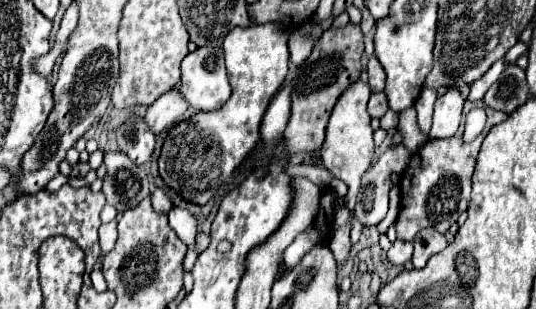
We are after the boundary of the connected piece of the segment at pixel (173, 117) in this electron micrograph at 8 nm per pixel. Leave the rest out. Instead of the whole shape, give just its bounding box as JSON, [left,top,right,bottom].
[144,89,188,135]

